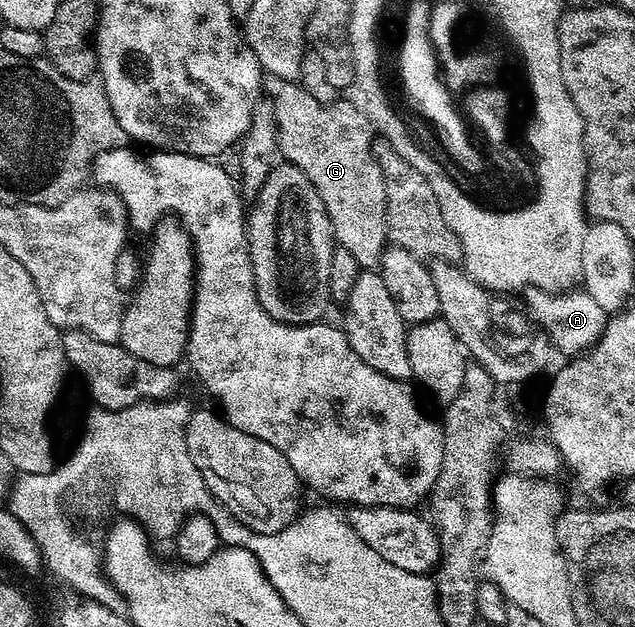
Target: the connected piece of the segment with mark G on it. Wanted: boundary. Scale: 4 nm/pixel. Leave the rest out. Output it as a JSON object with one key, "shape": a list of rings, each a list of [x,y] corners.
{"shape":[[[282,82],[277,85],[279,88],[274,92],[274,100],[272,99],[272,107],[276,114],[276,126],[278,127],[278,150],[281,159],[288,164],[294,164],[300,170],[304,170],[304,174],[308,174],[308,182],[312,182],[312,186],[316,186],[316,194],[320,194],[320,198],[324,202],[324,210],[330,219],[330,225],[334,231],[334,239],[337,247],[342,248],[355,260],[362,270],[374,270],[382,263],[382,252],[388,246],[386,237],[386,192],[385,178],[382,173],[379,153],[374,148],[374,136],[376,140],[376,132],[366,113],[362,111],[357,103],[349,104],[345,98],[339,98],[333,104],[325,104],[324,102],[316,102],[316,98],[312,98],[312,94],[308,94],[302,89],[301,83],[298,82]]]}

